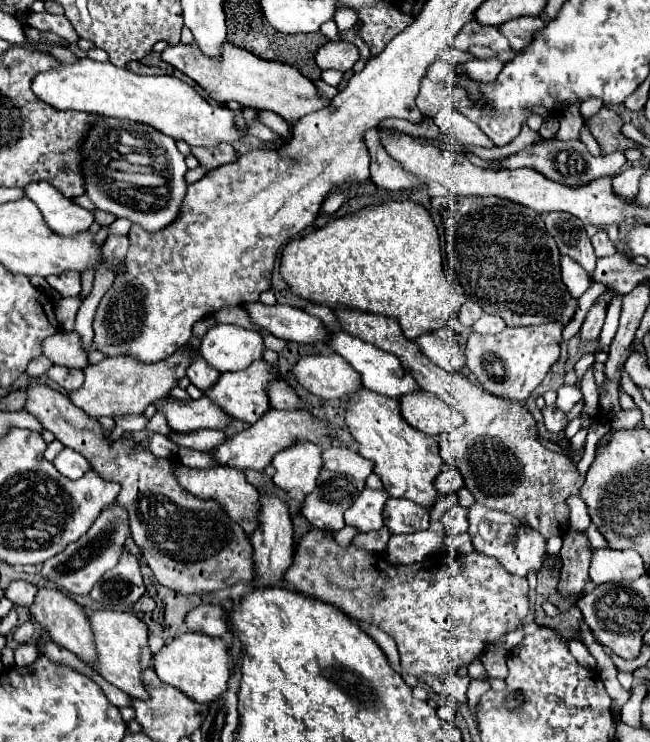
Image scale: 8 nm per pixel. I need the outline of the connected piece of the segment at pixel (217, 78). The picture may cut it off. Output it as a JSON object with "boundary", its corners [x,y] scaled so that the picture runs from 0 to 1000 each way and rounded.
{"boundary":[[[345,58],[342,80],[329,82],[308,71],[302,61],[271,61],[249,69],[249,80],[298,106],[326,133],[338,139],[363,136],[372,144],[388,144],[397,150],[418,150],[431,158],[437,158],[446,166],[458,166],[474,152],[483,152],[489,147],[498,147],[508,142],[508,133],[492,131],[486,123],[486,115],[474,109],[462,96],[452,90],[431,85],[431,82],[409,82],[394,74],[388,74],[378,66],[360,63],[354,58]]]}

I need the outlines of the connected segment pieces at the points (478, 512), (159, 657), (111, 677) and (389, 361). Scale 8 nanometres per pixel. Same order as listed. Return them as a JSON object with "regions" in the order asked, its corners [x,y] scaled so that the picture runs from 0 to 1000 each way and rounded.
{"regions":[[[[729,678],[720,689],[720,702],[723,713],[720,721],[726,724],[726,735],[735,745],[745,745],[751,751],[760,751],[769,756],[769,761],[797,778],[809,778],[815,770],[831,770],[837,761],[837,748],[840,748],[840,726],[831,718],[822,718],[809,702],[797,702],[785,691],[772,689],[757,689],[745,681]]],[[[280,853],[237,880],[237,904],[252,918],[262,920],[292,942],[305,947],[323,947],[348,931],[348,918],[354,912],[354,883],[351,867],[335,858],[320,858],[314,853]]],[[[142,823],[138,842],[148,858],[151,875],[151,907],[206,942],[228,942],[228,931],[218,920],[218,907],[231,899],[234,880],[228,872],[228,845],[206,826],[188,823]]],[[[514,446],[508,460],[505,460],[505,468],[511,473],[517,473],[520,478],[526,478],[554,505],[557,505],[557,519],[582,532],[594,532],[594,535],[622,535],[622,532],[631,532],[631,530],[643,530],[646,522],[643,516],[637,513],[637,508],[618,495],[615,484],[606,481],[603,476],[594,476],[569,462],[560,462],[557,457],[545,454],[545,451],[535,451],[529,446]]]]}

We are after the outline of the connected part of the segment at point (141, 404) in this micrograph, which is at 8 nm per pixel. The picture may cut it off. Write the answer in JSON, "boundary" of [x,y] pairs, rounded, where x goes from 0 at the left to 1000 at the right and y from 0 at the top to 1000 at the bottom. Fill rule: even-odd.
{"boundary":[[[280,468],[277,473],[268,473],[262,481],[240,487],[240,489],[218,489],[206,487],[206,481],[163,481],[157,489],[135,492],[129,497],[132,513],[123,524],[108,530],[108,540],[129,551],[138,562],[175,562],[191,557],[222,557],[228,546],[234,546],[243,538],[258,535],[262,524],[274,519],[274,513],[286,505],[286,497],[295,489],[295,481],[305,478],[305,470]]]}

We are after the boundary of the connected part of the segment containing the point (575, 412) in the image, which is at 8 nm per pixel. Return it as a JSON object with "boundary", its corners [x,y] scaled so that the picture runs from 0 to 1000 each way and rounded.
{"boundary":[[[892,539],[882,550],[880,554],[874,554],[874,557],[868,557],[868,554],[862,554],[858,549],[843,549],[843,546],[837,546],[834,549],[834,559],[837,559],[837,573],[840,573],[840,578],[846,581],[846,584],[862,584],[865,578],[871,578],[871,573],[888,562],[898,547],[898,539]]]}

